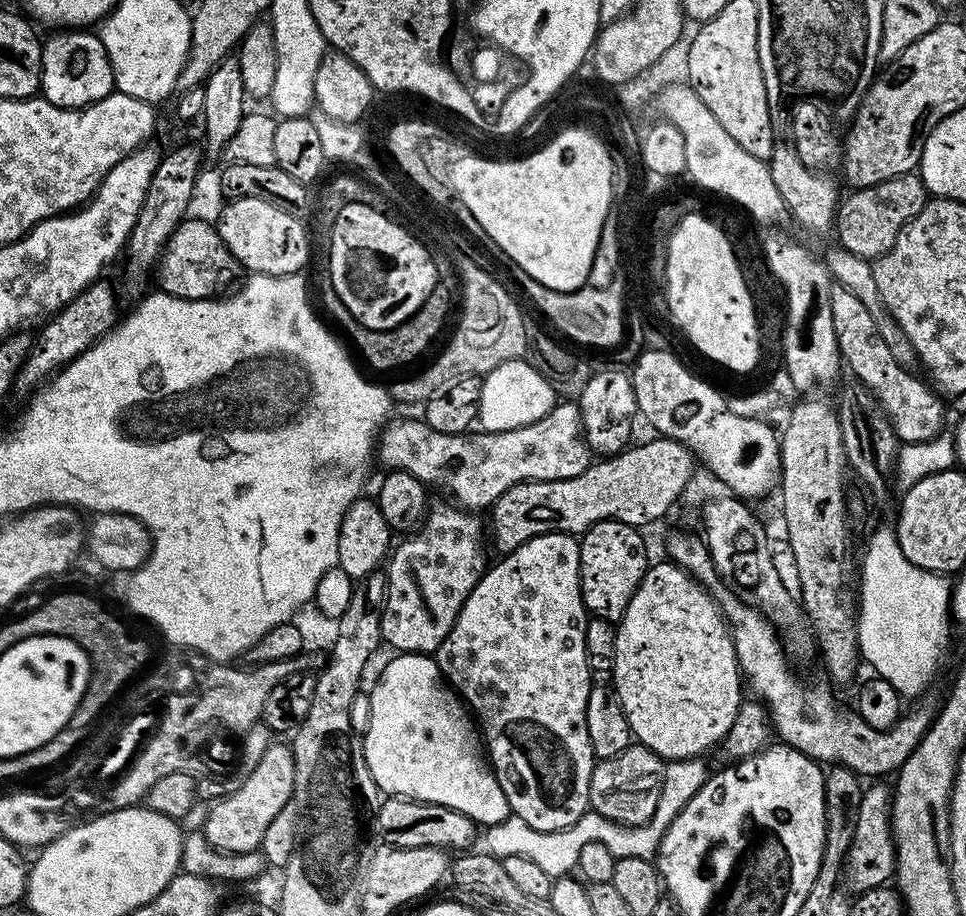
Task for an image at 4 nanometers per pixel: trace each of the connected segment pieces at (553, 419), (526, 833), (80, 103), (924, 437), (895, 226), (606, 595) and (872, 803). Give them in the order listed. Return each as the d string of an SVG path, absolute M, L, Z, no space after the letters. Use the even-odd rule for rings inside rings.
M557 402L538 422L530 426L518 426L518 430L485 432L469 430L458 434L442 434L430 427L423 418L416 420L393 419L378 437L378 460L388 470L414 474L429 489L441 488L449 492L455 503L465 510L491 509L497 498L506 494L510 486L518 486L524 480L561 480L578 478L582 470L593 463L594 453L584 440L584 427L580 417L580 405L576 402Z
M700 758L690 760L673 760L664 769L664 781L662 782L662 794L654 814L645 824L634 824L625 826L615 824L612 820L602 818L598 813L591 810L584 812L578 822L566 826L562 830L553 832L543 832L534 830L522 818L509 814L502 822L487 825L485 834L482 836L483 847L492 856L498 856L501 860L517 856L518 858L531 858L537 866L550 874L553 878L557 876L569 875L577 867L579 854L582 852L582 846L586 843L602 843L610 850L610 854L617 860L622 858L646 858L652 860L660 850L660 843L674 818L698 794L698 790L708 781L710 769L704 765L705 761Z
M60 30L43 41L40 50L40 91L43 99L59 108L85 108L115 89L106 46L92 30Z
M836 286L830 294L830 311L834 318L834 334L838 338L840 359L853 372L855 379L864 384L874 394L874 398L888 415L897 441L901 445L925 443L934 439L943 429L946 404L937 389L927 379L915 376L915 371L906 370L894 360L890 347L878 334L874 320L850 290ZM937 396L937 397L936 397ZM940 400L941 401L940 401ZM944 402L944 403L943 403Z
M916 174L895 176L886 182L878 182L869 188L858 188L849 193L845 200L843 197L839 201L834 221L834 233L836 232L837 238L840 239L839 247L845 248L850 254L858 254L864 260L870 261L886 254L890 250L890 246L894 246L894 238L898 238L898 230L902 230L902 226L906 226L906 222L910 222L910 218L914 218L914 214L922 211L930 199L928 187Z
M603 520L585 530L580 541L580 585L582 602L592 616L619 622L630 598L648 573L650 559L641 529L617 520Z
M872 782L860 794L858 818L854 822L854 838L844 858L843 879L859 894L885 887L896 874L896 843L892 833L892 791L884 782Z

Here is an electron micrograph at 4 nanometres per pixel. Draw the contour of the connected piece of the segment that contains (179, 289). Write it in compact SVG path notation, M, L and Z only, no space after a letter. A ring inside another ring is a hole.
M185 218L170 234L160 254L154 280L159 291L183 300L210 300L231 293L241 283L240 263L222 242L217 225ZM241 275L241 276L240 276Z

